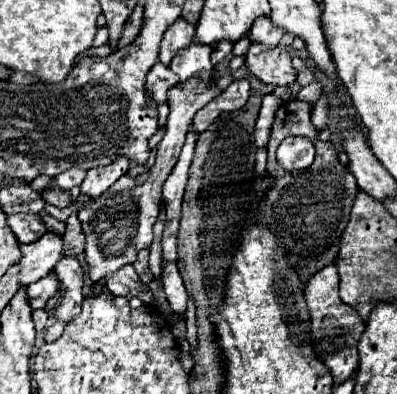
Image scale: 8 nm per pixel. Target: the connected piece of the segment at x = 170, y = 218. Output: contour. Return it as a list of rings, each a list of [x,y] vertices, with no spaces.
[[[190,128],[186,134],[186,142],[180,152],[180,158],[162,186],[164,204],[166,204],[166,228],[162,234],[162,250],[164,250],[162,264],[176,260],[176,234],[178,234],[178,226],[180,226],[180,206],[182,206],[186,182],[188,182],[188,168],[194,158],[196,138],[198,138],[198,134],[194,132],[194,128]]]

